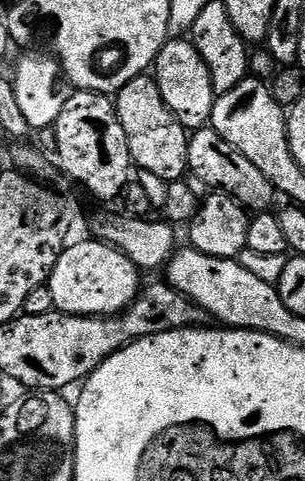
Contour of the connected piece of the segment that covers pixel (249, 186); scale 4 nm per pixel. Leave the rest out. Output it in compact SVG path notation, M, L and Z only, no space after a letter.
M197 129L188 136L189 166L188 170L209 189L222 195L230 195L242 207L253 213L265 213L270 210L275 196L275 183L258 164L247 161L219 133L212 129Z

